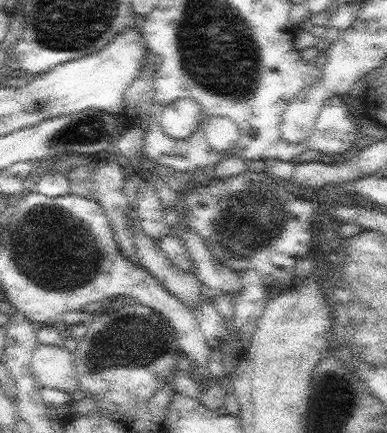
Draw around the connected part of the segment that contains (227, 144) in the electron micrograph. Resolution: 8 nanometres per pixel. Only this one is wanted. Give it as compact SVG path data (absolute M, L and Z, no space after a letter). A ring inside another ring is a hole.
M212 116L206 122L205 137L214 151L228 154L239 141L241 131L230 117Z

